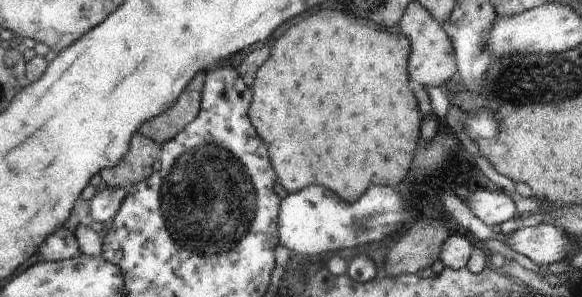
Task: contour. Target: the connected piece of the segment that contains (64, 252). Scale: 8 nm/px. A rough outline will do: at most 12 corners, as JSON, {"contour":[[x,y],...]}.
{"contour":[[66,228],[40,244],[35,262],[64,261],[81,254]]}

